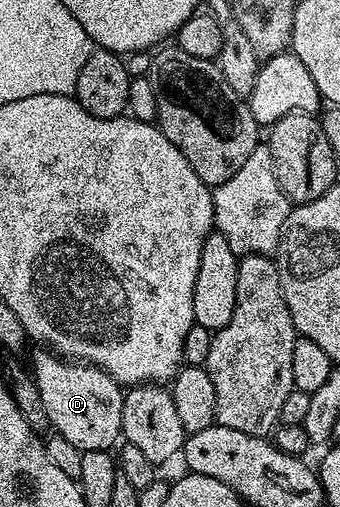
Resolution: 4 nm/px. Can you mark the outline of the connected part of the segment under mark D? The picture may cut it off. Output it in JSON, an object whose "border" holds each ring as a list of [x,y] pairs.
{"border":[[[38,348],[34,354],[32,373],[36,388],[40,388],[40,397],[48,412],[53,433],[64,436],[76,448],[84,450],[110,450],[114,441],[119,441],[122,433],[122,395],[123,387],[108,372],[98,366],[92,366],[77,360],[67,360],[46,348]]]}

